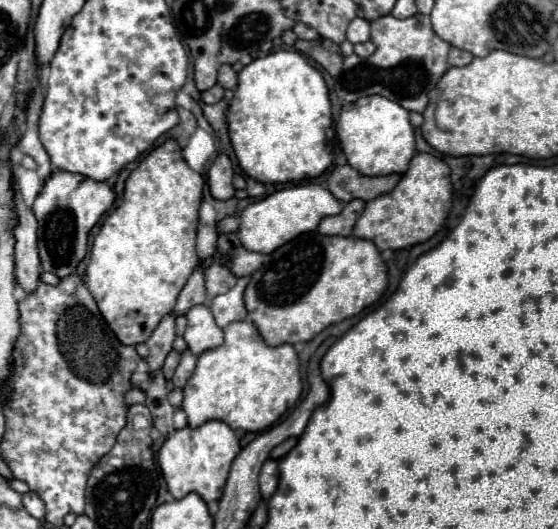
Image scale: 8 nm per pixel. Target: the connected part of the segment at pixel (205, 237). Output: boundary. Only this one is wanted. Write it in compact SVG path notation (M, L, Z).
M200 225L198 241L196 241L196 251L198 251L200 259L206 259L206 257L212 255L212 249L216 247L216 239L218 239L218 233L216 233L214 227Z

